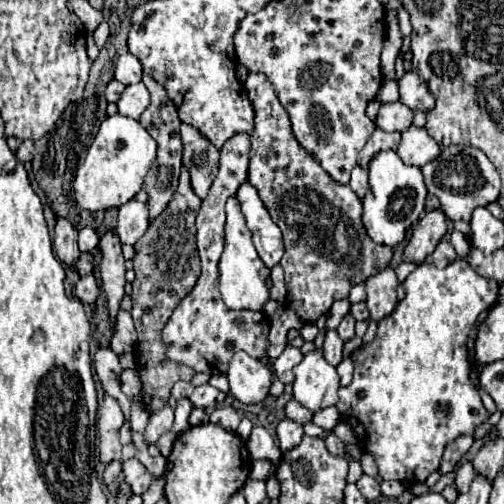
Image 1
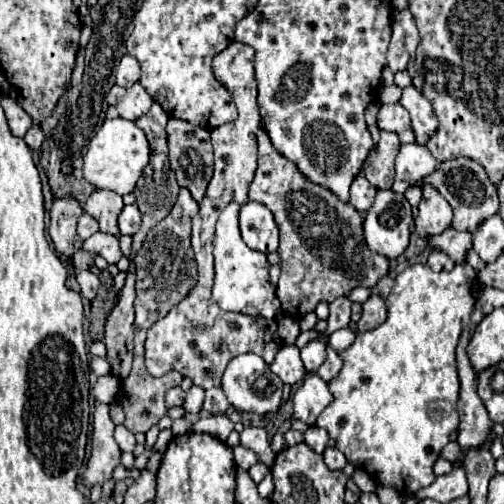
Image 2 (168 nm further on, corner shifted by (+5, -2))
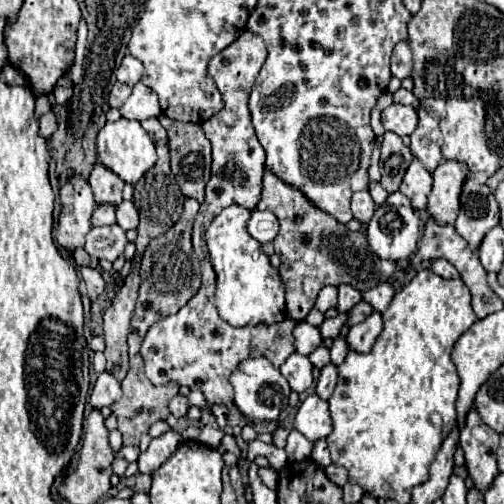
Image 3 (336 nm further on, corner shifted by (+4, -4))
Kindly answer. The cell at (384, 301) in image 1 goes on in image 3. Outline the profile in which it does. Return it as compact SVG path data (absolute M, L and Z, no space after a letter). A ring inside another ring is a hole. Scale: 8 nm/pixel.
M373 312L371 316L367 316L361 324L355 324L351 326L349 334L347 334L347 342L349 342L349 348L351 350L357 350L357 352L369 352L373 342L377 340L377 336L381 334L383 330L383 320L381 320L381 314L379 312Z

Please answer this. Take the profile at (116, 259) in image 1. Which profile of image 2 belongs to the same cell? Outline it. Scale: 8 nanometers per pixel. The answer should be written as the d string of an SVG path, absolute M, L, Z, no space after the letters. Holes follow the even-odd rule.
M96 188L86 198L86 206L84 206L84 212L88 212L100 222L100 232L110 232L116 236L120 236L116 226L116 218L120 210L122 210L122 196L104 188Z

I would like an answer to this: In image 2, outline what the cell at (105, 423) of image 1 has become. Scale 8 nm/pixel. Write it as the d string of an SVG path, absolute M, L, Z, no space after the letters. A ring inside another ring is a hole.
M96 404L92 414L92 448L90 448L90 458L88 458L84 476L82 476L82 484L88 488L92 488L96 484L102 486L106 480L112 478L112 470L120 464L120 448L118 448L112 432L114 432L114 422L108 414L108 404Z

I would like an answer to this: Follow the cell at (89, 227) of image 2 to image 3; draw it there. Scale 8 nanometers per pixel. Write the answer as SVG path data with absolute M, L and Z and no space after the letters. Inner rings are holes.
M103 204L95 210L95 214L91 216L91 224L93 226L105 226L105 224L115 224L115 208L109 204Z

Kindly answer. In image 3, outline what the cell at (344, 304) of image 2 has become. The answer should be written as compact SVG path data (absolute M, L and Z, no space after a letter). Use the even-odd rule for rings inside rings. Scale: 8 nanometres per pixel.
M349 284L339 286L339 302L337 302L337 312L339 314L347 314L357 302L361 302L361 292L355 290Z

